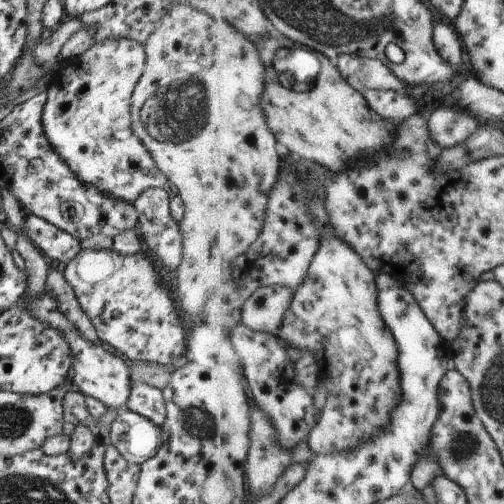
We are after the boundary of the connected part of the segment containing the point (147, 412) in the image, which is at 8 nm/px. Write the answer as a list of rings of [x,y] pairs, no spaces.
[[[143,382],[132,385],[128,394],[128,411],[143,415],[150,422],[161,427],[166,420],[166,408],[162,390]]]

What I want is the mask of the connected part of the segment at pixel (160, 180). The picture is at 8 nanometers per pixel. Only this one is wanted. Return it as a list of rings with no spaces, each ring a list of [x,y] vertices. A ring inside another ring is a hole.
[[[108,38],[102,43],[94,42],[84,54],[81,54],[77,58],[72,58],[67,61],[61,62],[62,69],[60,70],[58,77],[48,81],[47,87],[47,101],[43,108],[42,113],[42,126],[44,128],[44,134],[46,134],[46,140],[50,142],[52,150],[58,153],[58,156],[68,164],[68,168],[76,174],[76,178],[84,184],[92,184],[106,196],[110,198],[120,198],[120,200],[126,200],[126,202],[134,202],[140,194],[146,189],[151,188],[169,188],[168,179],[158,168],[156,168],[156,162],[152,158],[152,155],[146,150],[146,147],[140,138],[138,138],[131,129],[130,120],[130,108],[131,108],[131,96],[134,92],[134,87],[144,70],[145,63],[145,48],[144,45],[138,44],[136,40],[130,40],[130,38]]]

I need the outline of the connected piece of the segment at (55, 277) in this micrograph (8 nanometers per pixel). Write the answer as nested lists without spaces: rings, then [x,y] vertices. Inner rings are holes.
[[[49,268],[46,284],[44,288],[58,300],[58,310],[68,316],[68,320],[74,324],[74,328],[80,332],[80,336],[92,344],[99,343],[97,330],[86,314],[81,312],[76,295],[72,286],[66,282],[63,272],[54,268]]]

